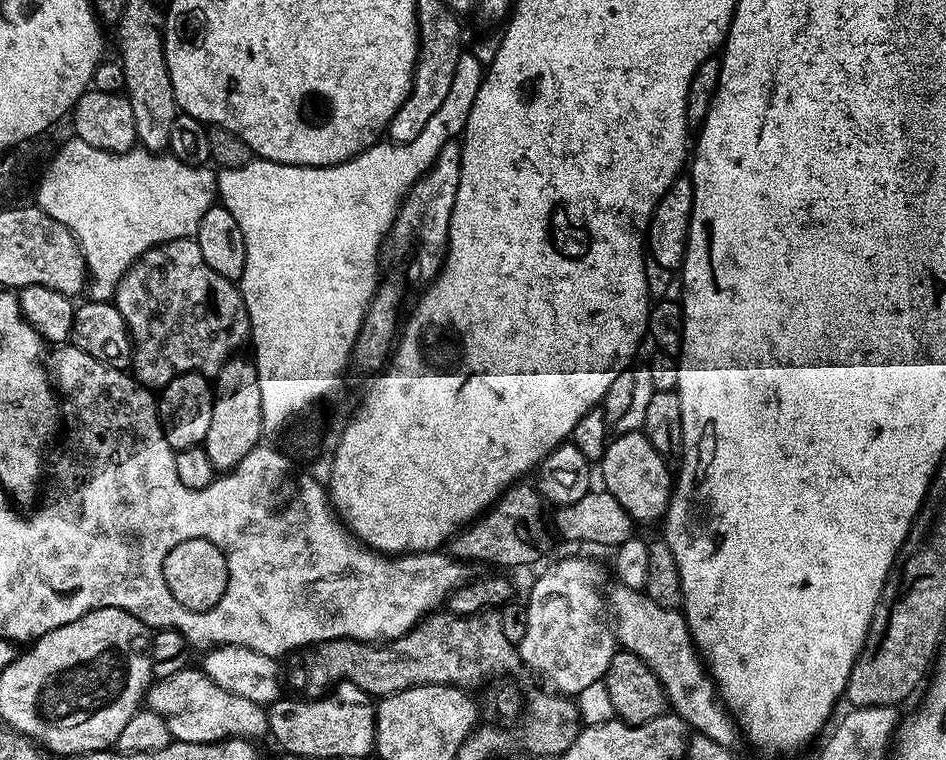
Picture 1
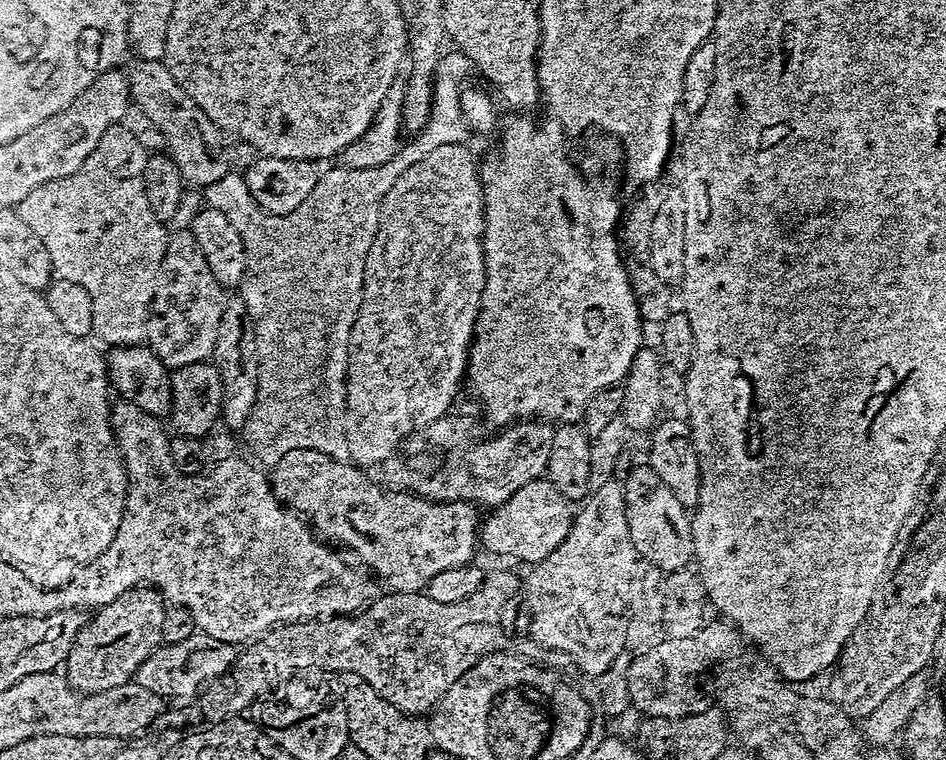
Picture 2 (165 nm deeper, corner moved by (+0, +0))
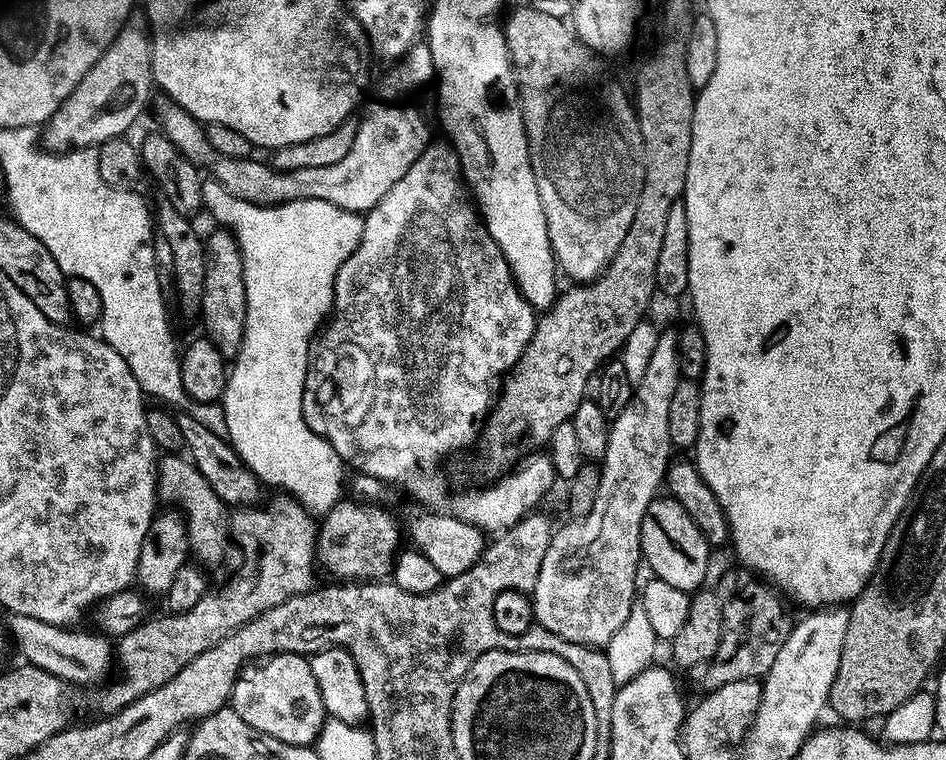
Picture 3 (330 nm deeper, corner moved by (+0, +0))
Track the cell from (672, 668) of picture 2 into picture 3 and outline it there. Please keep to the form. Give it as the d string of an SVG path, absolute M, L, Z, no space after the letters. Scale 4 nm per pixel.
M735 566L720 580L718 591L722 602L722 638L718 658L707 665L704 680L712 690L727 689L730 682L760 680L767 676L782 642L792 633L793 617L784 613L786 600L773 585L755 572Z

